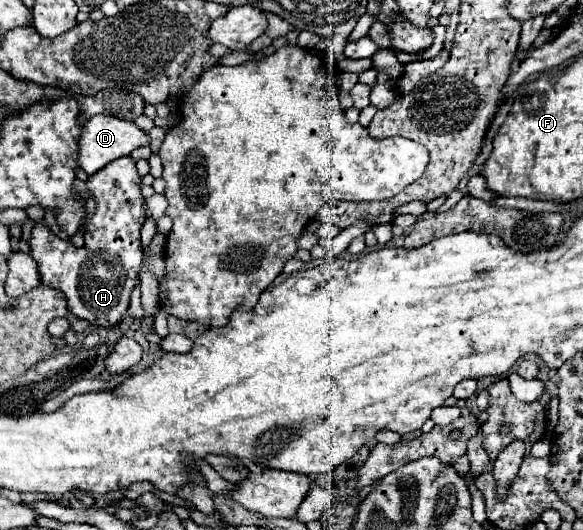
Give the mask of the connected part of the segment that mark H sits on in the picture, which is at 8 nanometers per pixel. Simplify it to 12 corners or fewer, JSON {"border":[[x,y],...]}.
{"border":[[131,158],[87,178],[83,246],[35,222],[29,254],[69,310],[111,328],[139,284]]}

